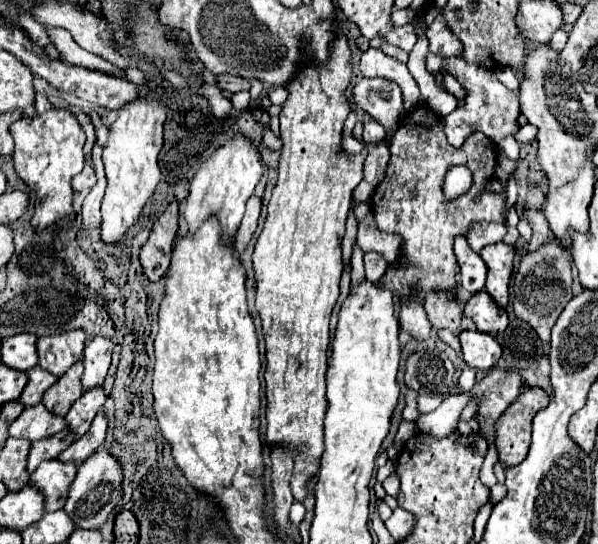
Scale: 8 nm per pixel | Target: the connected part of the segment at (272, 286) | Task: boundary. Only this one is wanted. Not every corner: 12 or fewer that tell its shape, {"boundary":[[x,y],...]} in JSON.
{"boundary":[[350,47],[308,63],[252,263],[266,443],[324,451],[326,349],[364,157]]}

